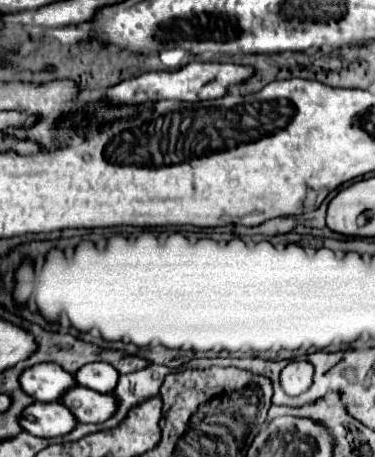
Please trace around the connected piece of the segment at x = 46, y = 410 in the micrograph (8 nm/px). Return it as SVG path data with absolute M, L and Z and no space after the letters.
M36 401L22 411L20 423L26 433L34 437L50 439L50 437L62 437L70 433L76 425L76 419L60 401L52 401L52 403Z

